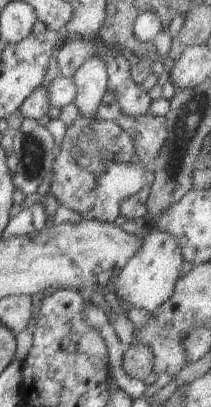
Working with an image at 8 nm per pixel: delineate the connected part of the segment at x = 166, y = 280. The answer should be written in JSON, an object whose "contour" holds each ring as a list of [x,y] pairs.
{"contour":[[[150,227],[143,241],[139,252],[116,276],[114,287],[115,293],[131,308],[141,309],[151,314],[173,294],[184,258],[179,245],[169,233]]]}

